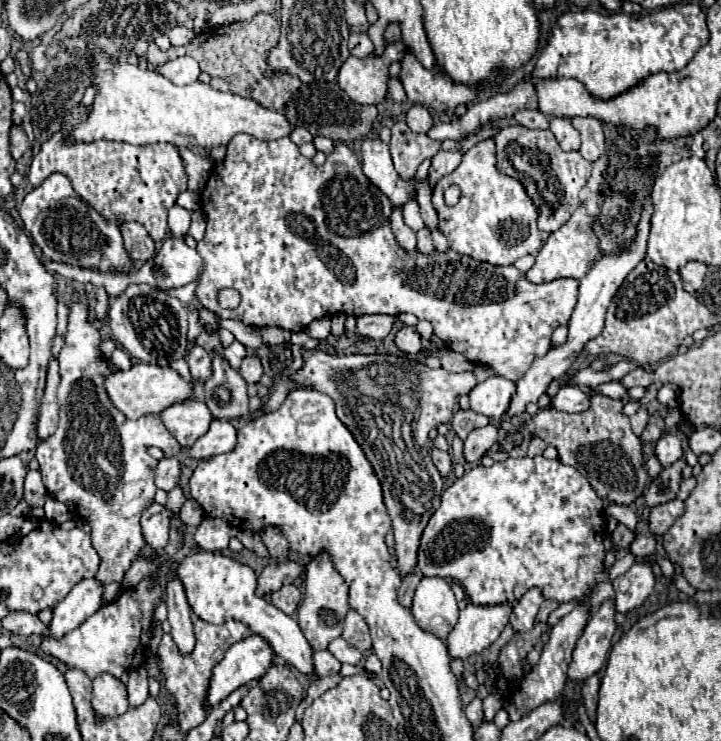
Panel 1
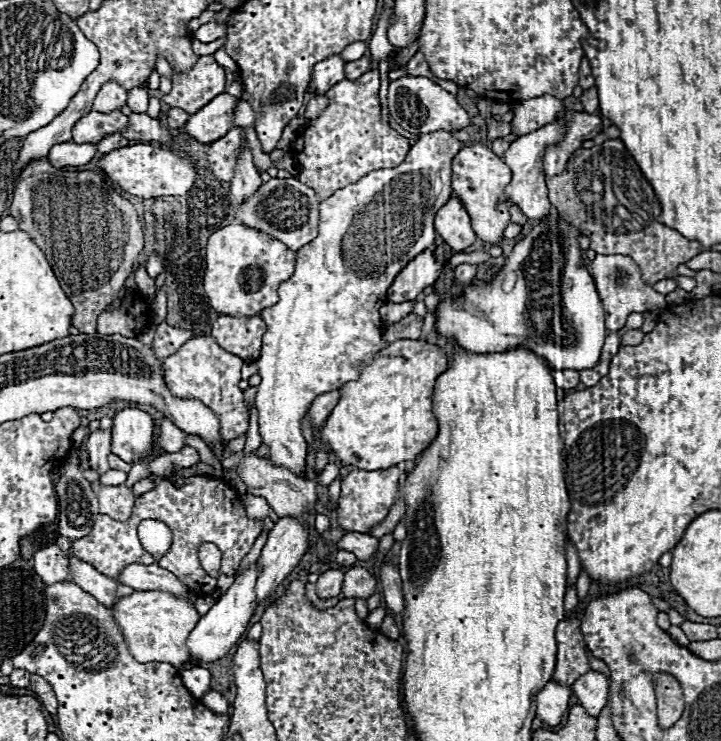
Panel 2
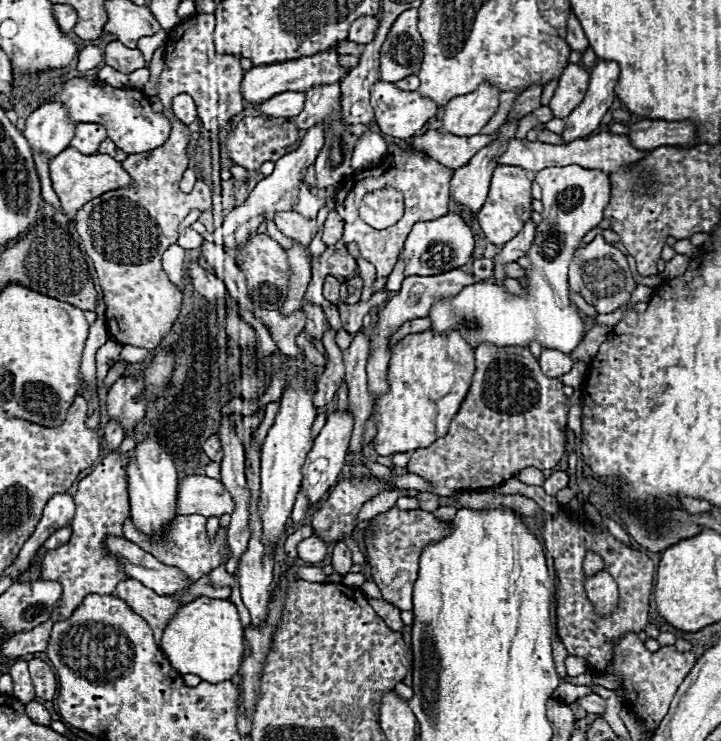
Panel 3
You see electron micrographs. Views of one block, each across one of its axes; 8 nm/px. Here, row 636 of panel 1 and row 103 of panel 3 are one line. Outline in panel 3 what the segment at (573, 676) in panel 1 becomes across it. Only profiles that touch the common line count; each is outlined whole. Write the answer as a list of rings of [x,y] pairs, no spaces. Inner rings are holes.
[[[596,62],[590,72],[590,84],[584,100],[566,118],[566,130],[562,132],[562,138],[566,142],[584,138],[600,126],[602,116],[614,102],[614,84],[618,80],[618,74],[620,70],[616,62]]]

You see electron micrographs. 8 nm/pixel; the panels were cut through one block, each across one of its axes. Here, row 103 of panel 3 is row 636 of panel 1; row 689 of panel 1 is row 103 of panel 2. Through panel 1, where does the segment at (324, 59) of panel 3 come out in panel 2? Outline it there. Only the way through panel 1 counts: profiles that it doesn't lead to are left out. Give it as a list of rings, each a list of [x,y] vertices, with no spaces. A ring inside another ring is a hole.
[[[228,92],[218,94],[218,98],[214,98],[210,104],[190,116],[190,122],[184,124],[184,132],[204,144],[222,138],[222,134],[226,134],[230,126],[234,126],[236,102],[238,98]]]

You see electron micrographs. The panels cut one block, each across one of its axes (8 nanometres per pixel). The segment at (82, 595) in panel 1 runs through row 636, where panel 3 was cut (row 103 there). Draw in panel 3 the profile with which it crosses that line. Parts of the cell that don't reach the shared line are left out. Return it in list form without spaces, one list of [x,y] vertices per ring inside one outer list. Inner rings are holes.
[[[60,102],[42,104],[28,116],[22,134],[34,154],[42,152],[50,160],[68,148],[70,138],[74,138],[74,122]]]

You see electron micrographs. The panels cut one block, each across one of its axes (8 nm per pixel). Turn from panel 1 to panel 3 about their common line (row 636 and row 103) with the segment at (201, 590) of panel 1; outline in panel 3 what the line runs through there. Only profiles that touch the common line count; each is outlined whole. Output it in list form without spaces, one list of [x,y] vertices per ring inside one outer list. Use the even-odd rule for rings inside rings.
[[[282,92],[266,100],[264,104],[256,106],[256,110],[262,110],[264,114],[276,118],[292,118],[302,112],[304,102],[306,102],[306,92]]]

